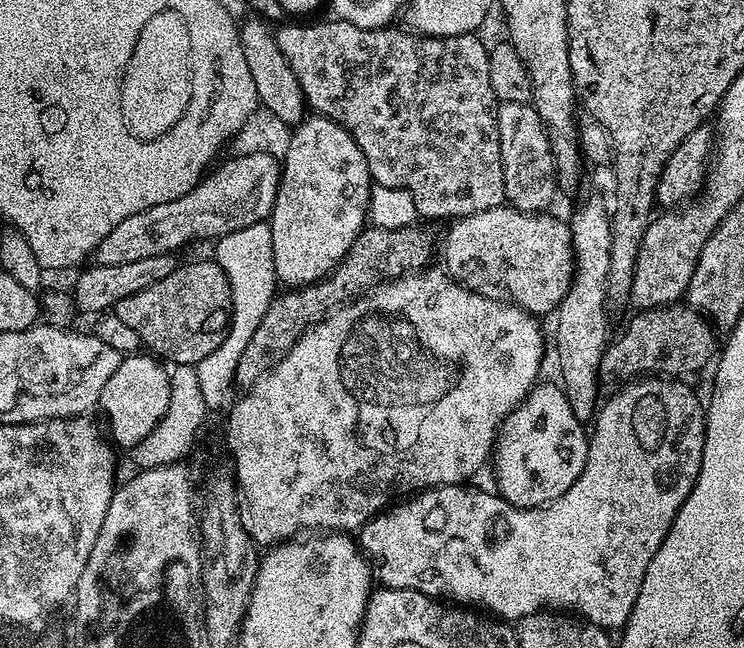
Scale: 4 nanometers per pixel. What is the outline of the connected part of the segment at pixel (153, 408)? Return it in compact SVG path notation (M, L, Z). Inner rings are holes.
M128 354L121 359L118 370L114 370L110 382L106 382L98 405L108 419L106 432L113 445L121 444L125 450L131 450L154 430L170 406L169 375L169 369L151 354Z

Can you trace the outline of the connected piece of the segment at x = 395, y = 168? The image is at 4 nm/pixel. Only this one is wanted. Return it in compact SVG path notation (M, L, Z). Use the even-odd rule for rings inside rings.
M329 18L321 24L288 24L285 28L276 28L275 36L278 49L289 63L290 70L301 84L307 107L313 113L338 122L358 142L362 154L368 163L373 181L380 186L405 188L414 198L417 217L429 216L432 220L444 220L447 216L459 218L478 214L482 210L494 210L505 203L503 188L502 152L499 149L499 130L496 109L498 101L490 86L490 58L488 48L479 40L479 35L469 34L452 37L436 37L419 35L415 31L399 32L396 26L387 28L359 28L350 22L337 18Z

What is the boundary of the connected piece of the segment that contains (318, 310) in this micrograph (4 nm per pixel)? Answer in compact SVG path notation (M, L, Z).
M420 226L406 228L365 227L360 237L350 246L350 250L342 257L340 263L328 273L327 277L314 284L306 284L299 290L288 290L277 295L272 305L266 310L258 330L254 330L254 338L242 350L242 358L238 358L236 367L237 385L247 390L260 379L264 373L279 362L298 342L305 328L317 323L329 312L341 307L345 302L377 288L379 284L387 284L389 280L397 280L409 270L415 269L424 260L424 251L432 244L432 236L423 232Z

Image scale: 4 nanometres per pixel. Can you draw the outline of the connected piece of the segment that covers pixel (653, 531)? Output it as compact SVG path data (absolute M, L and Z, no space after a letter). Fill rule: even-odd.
M636 378L617 388L620 389L618 389L617 392L605 402L605 404L603 401L603 403L599 405L598 411L594 417L594 423L591 425L591 427L593 426L592 432L590 431L590 435L588 436L588 457L586 458L586 466L583 468L582 474L573 479L570 490L566 490L560 496L555 496L550 501L541 503L538 508L516 508L513 504L506 502L499 494L492 490L489 490L489 492L483 492L480 488L468 488L472 486L465 486L464 484L438 485L436 488L427 488L419 494L413 495L411 498L397 503L394 508L397 513L389 511L387 514L379 517L378 521L380 521L380 525L377 526L376 533L372 536L372 545L370 545L369 548L366 548L367 555L370 557L371 563L374 565L375 579L379 581L381 585L390 588L413 588L427 596L443 598L445 601L455 602L460 606L475 606L477 609L483 610L485 613L491 614L493 617L499 618L504 622L519 622L523 616L529 616L530 614L534 614L541 610L571 610L577 617L587 620L590 624L597 624L599 628L605 630L613 630L612 628L616 628L615 630L623 629L624 623L630 618L630 614L634 610L634 602L638 602L638 590L642 590L642 578L646 578L646 570L650 566L654 554L658 554L658 550L662 546L662 542L666 538L666 534L670 530L670 526L674 522L674 518L678 514L682 502L686 502L686 498L690 494L690 490L694 486L694 482L700 473L702 454L704 453L704 417L706 415L706 408L702 403L702 400L700 404L699 398L696 397L686 385L684 385L684 382L681 382L676 378Z

